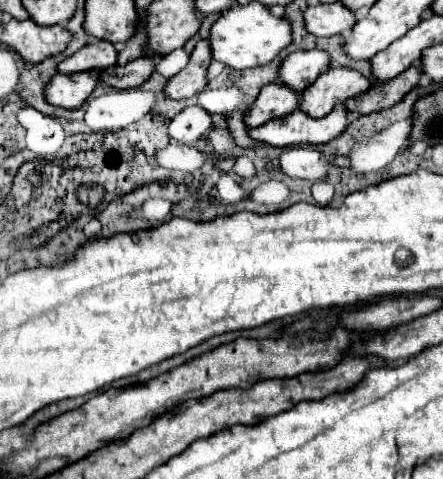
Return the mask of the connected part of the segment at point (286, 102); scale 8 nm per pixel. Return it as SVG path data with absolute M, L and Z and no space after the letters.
M268 84L260 90L256 102L244 112L244 124L246 128L258 128L268 120L286 116L298 108L300 92L280 86L280 84Z

